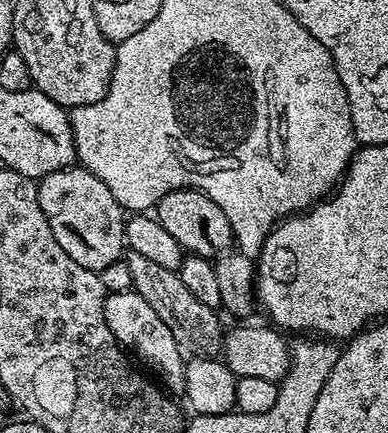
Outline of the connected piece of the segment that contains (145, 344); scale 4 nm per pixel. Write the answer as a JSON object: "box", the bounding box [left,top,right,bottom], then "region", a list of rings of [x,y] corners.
{"box":[105,289,184,390],"region":[[[131,289],[120,293],[108,293],[105,299],[105,323],[109,323],[109,331],[113,331],[113,335],[119,340],[124,350],[131,355],[136,353],[148,365],[146,368],[168,390],[182,390],[184,350],[179,348],[177,339],[173,339],[173,331],[169,331],[169,327],[165,327],[164,321],[158,317],[157,311],[153,311],[153,307],[149,307],[149,303],[145,303],[145,299],[141,299],[139,293]]]}

